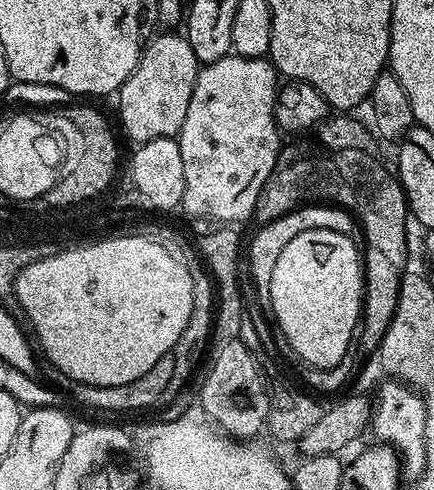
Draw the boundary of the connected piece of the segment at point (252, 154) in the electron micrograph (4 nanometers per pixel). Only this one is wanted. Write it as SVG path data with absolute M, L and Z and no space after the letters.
M228 55L226 57L222 57L221 59L217 59L213 63L203 65L202 68L200 68L199 74L197 75L197 83L193 87L193 99L189 99L189 111L185 111L185 123L181 125L181 129L177 136L179 146L181 147L181 164L183 164L185 167L185 195L183 196L183 204L181 209L182 212L187 212L186 216L188 218L206 217L210 215L212 218L221 220L226 223L235 223L232 221L243 221L246 219L246 217L250 218L252 214L254 214L255 204L257 203L257 195L261 191L261 187L265 187L265 181L268 179L270 172L273 171L275 160L279 157L279 150L281 148L281 140L279 141L279 137L281 138L281 130L279 128L279 124L275 121L275 96L279 94L280 84L280 74L277 72L275 66L271 64L267 57L241 57L238 55Z

